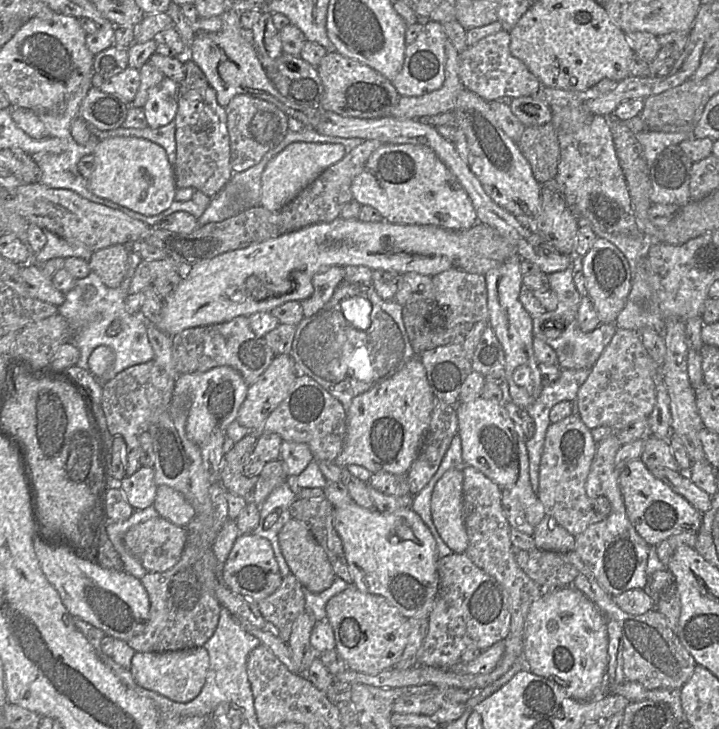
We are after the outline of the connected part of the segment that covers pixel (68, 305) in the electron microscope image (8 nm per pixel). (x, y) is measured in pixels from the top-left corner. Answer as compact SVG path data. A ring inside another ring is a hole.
M130 252L126 276L116 288L107 287L94 272L91 272L85 278L76 279L75 287L66 293L65 302L58 306L58 313L66 320L72 320L74 325L79 325L79 328L85 325L81 332L74 337L73 341L68 341L79 349L80 356L76 363L78 367L89 370L89 356L100 345L108 346L114 351L115 360L112 366L98 378L102 385L126 368L154 359L154 350L146 331L147 321L142 317L140 312L136 314L128 313L125 303L132 278L141 260L140 255ZM90 286L95 289L95 295L88 302L85 302L83 294L87 287Z

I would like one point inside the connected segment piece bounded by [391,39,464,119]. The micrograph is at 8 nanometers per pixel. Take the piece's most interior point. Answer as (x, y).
(443, 100)

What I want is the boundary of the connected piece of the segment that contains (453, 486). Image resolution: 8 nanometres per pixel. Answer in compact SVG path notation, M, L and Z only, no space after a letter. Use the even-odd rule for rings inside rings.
M450 469L436 483L431 498L434 525L447 546L455 553L464 553L468 534L463 512L463 471Z

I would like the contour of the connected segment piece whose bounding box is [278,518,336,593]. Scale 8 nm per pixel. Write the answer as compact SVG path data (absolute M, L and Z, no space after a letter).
M291 518L279 531L278 540L291 573L304 587L319 593L333 584L332 565L306 523Z

